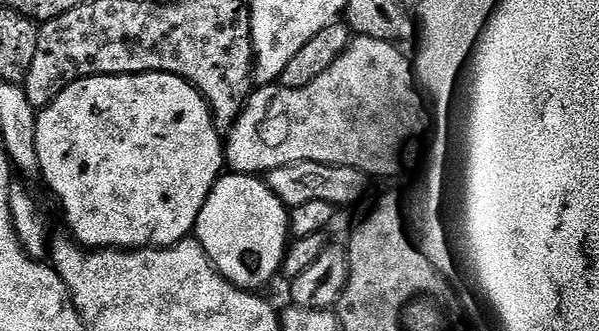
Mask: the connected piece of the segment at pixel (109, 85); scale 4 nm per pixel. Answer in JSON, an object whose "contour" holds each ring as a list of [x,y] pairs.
{"contour":[[[129,73],[119,77],[85,77],[72,83],[53,103],[38,113],[36,155],[40,177],[46,180],[47,187],[54,192],[55,199],[62,204],[62,213],[66,216],[67,227],[70,228],[69,236],[83,249],[93,250],[148,249],[175,245],[178,241],[187,240],[195,232],[200,211],[224,169],[224,141],[218,126],[214,124],[214,115],[210,112],[209,105],[189,83],[171,73]]]}

